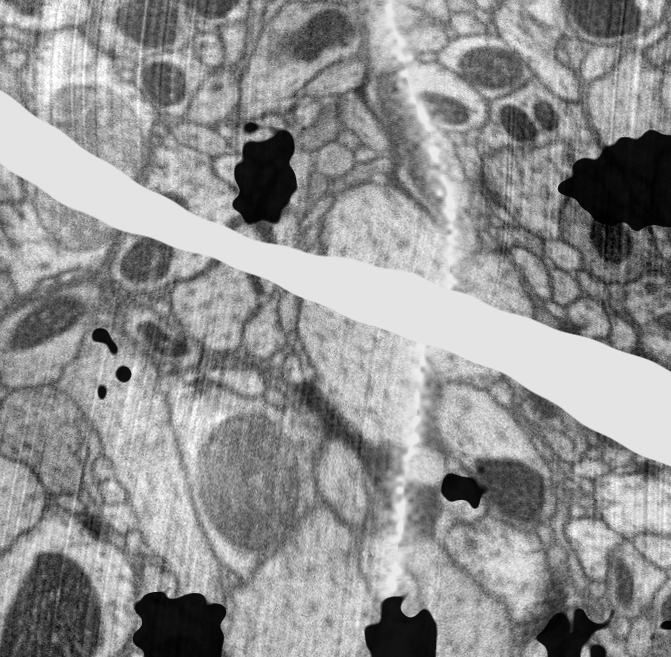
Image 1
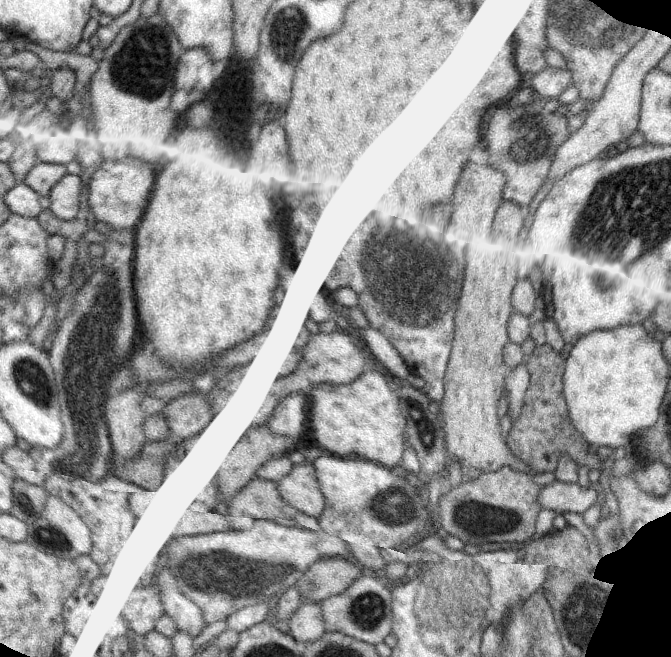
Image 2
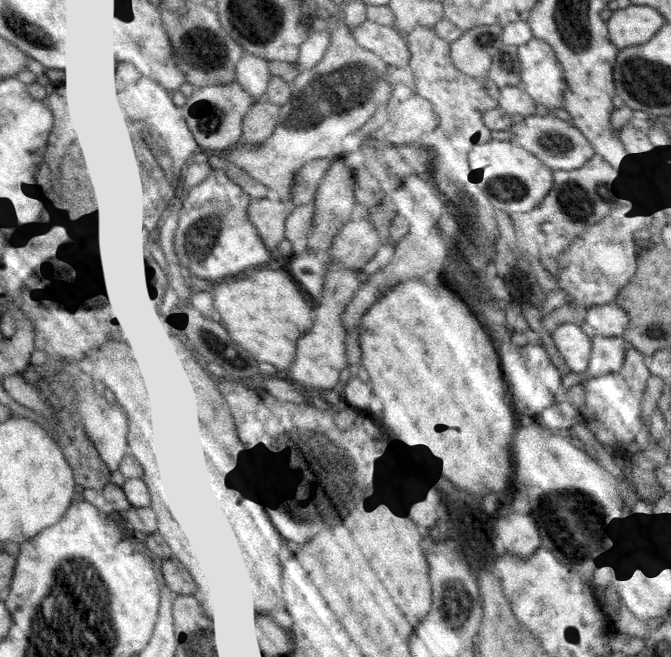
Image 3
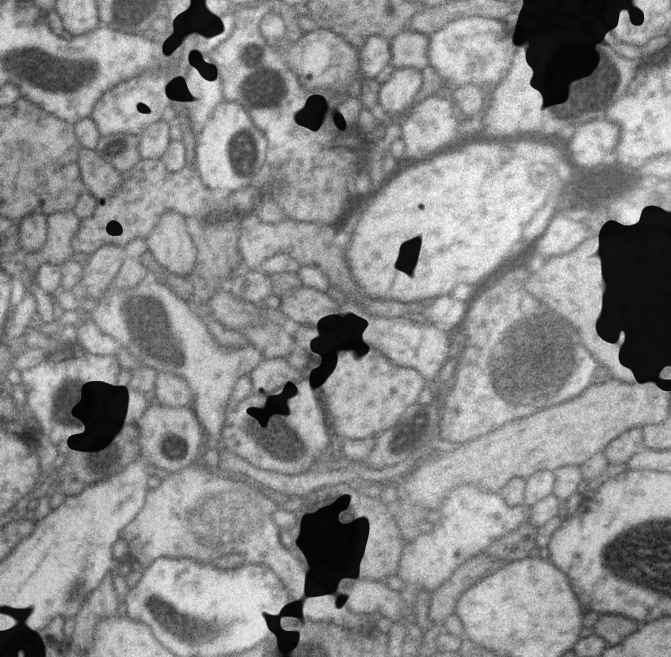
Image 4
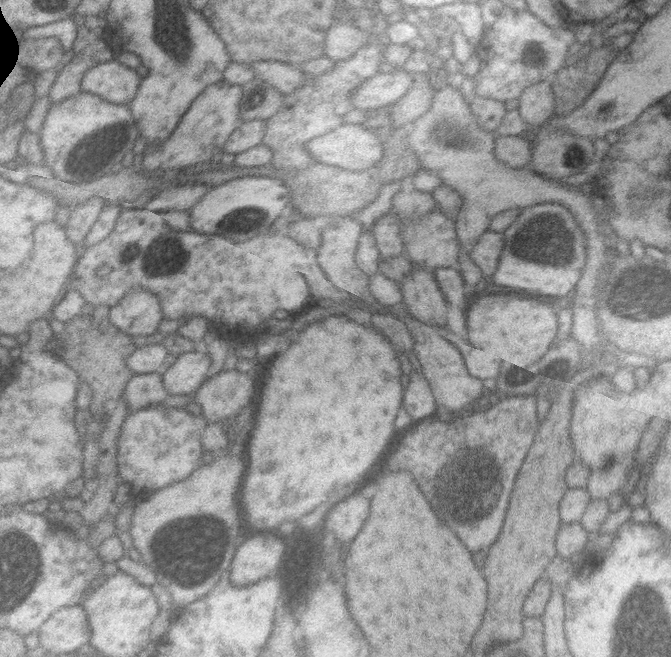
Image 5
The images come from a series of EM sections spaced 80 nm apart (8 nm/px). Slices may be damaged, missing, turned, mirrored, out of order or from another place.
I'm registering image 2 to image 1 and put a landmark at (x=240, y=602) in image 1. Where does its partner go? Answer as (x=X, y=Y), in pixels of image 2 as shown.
(x=442, y=185)

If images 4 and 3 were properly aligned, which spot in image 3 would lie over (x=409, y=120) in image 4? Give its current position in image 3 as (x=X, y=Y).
(x=541, y=354)

